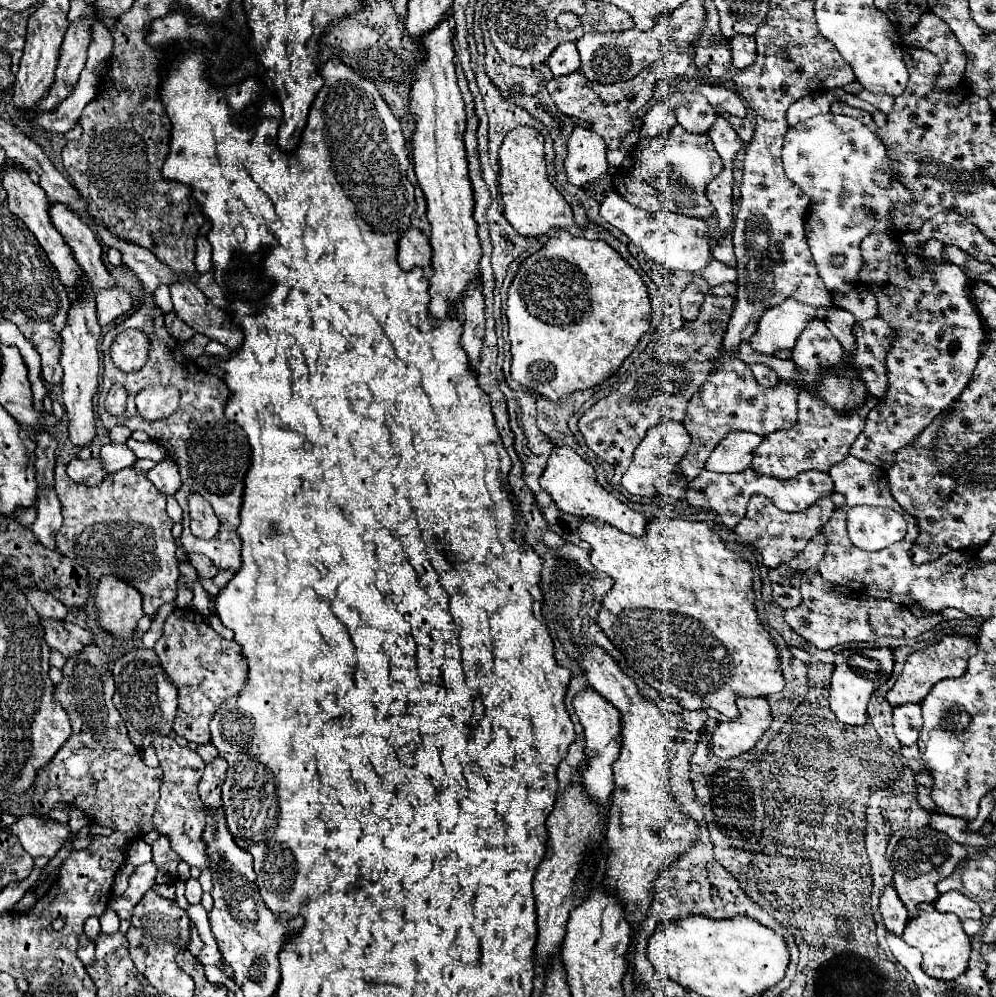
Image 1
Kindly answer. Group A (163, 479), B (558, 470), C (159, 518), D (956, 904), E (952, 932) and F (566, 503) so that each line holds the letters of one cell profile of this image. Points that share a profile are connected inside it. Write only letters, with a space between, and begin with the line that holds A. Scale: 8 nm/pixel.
A
B F
C
D
E

